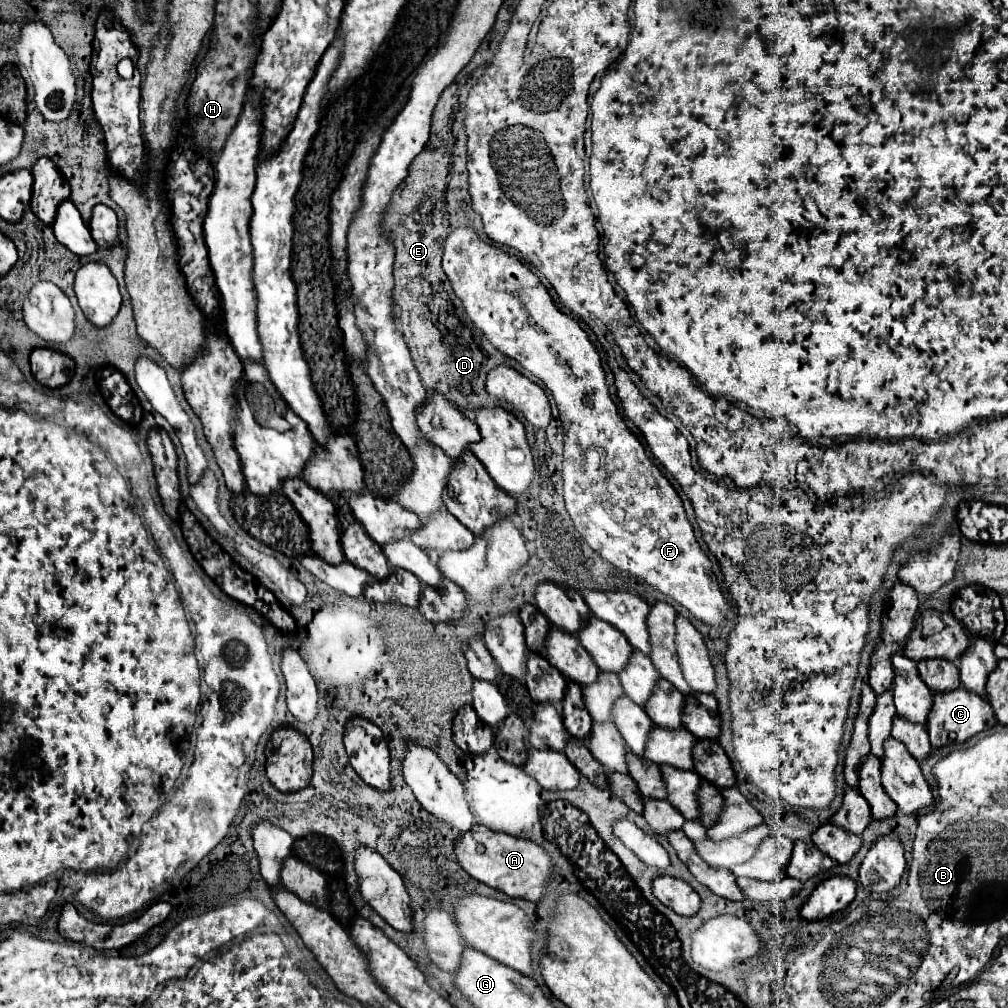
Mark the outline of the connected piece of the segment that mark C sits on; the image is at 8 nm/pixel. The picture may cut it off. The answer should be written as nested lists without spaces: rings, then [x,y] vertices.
[[[959,687],[959,689],[947,691],[947,693],[933,693],[933,707],[927,715],[927,733],[929,733],[933,747],[943,747],[953,741],[965,741],[979,731],[991,729],[995,723],[997,723],[997,719],[993,715],[993,709],[989,707],[989,703],[973,691]]]

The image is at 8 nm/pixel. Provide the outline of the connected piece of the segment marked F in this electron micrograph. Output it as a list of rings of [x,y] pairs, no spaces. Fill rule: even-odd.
[[[459,227],[447,237],[443,271],[449,277],[455,295],[463,301],[469,319],[487,335],[487,339],[501,353],[519,361],[523,369],[541,379],[553,393],[565,431],[565,459],[561,469],[565,505],[573,525],[583,535],[583,539],[591,545],[593,551],[613,563],[619,571],[627,571],[653,585],[661,593],[673,597],[703,623],[719,625],[725,619],[729,605],[719,589],[717,577],[711,571],[711,561],[701,551],[693,535],[693,527],[685,517],[681,497],[669,479],[659,471],[659,467],[647,457],[641,441],[619,417],[617,407],[607,391],[599,353],[591,345],[587,333],[575,319],[559,311],[535,273],[531,273],[517,257],[503,249],[493,249],[493,245],[479,239],[471,227]]]

